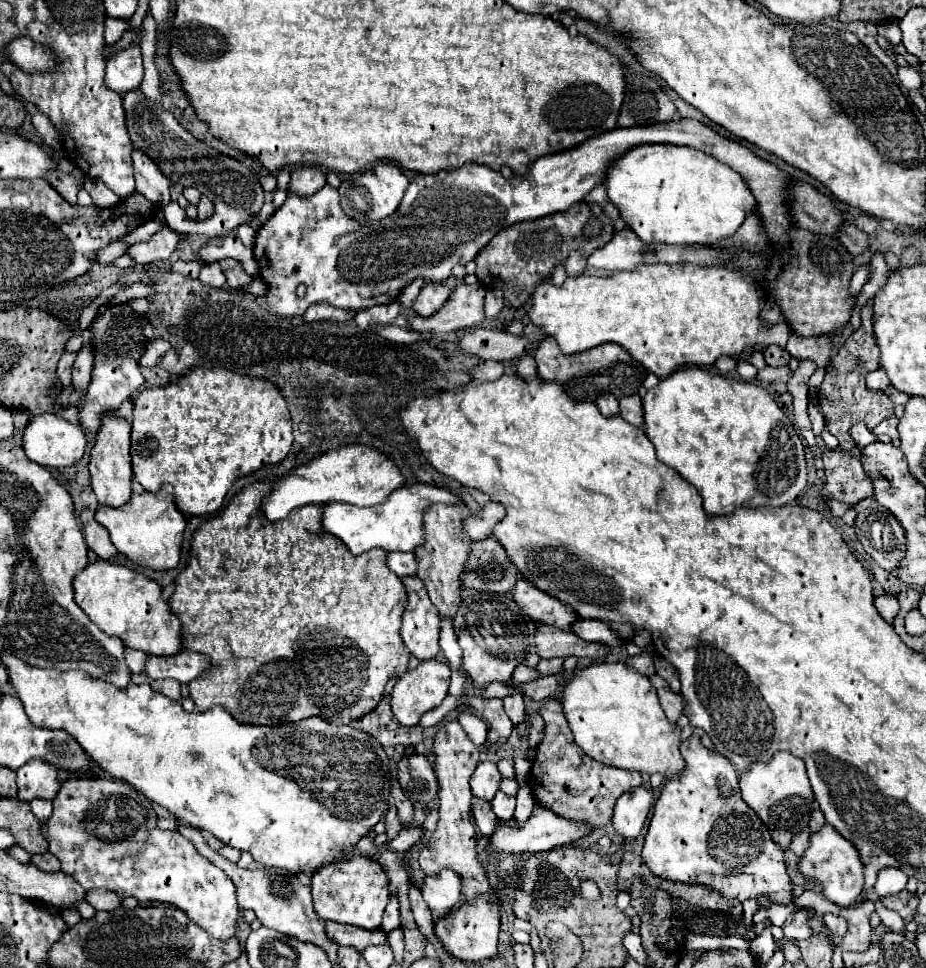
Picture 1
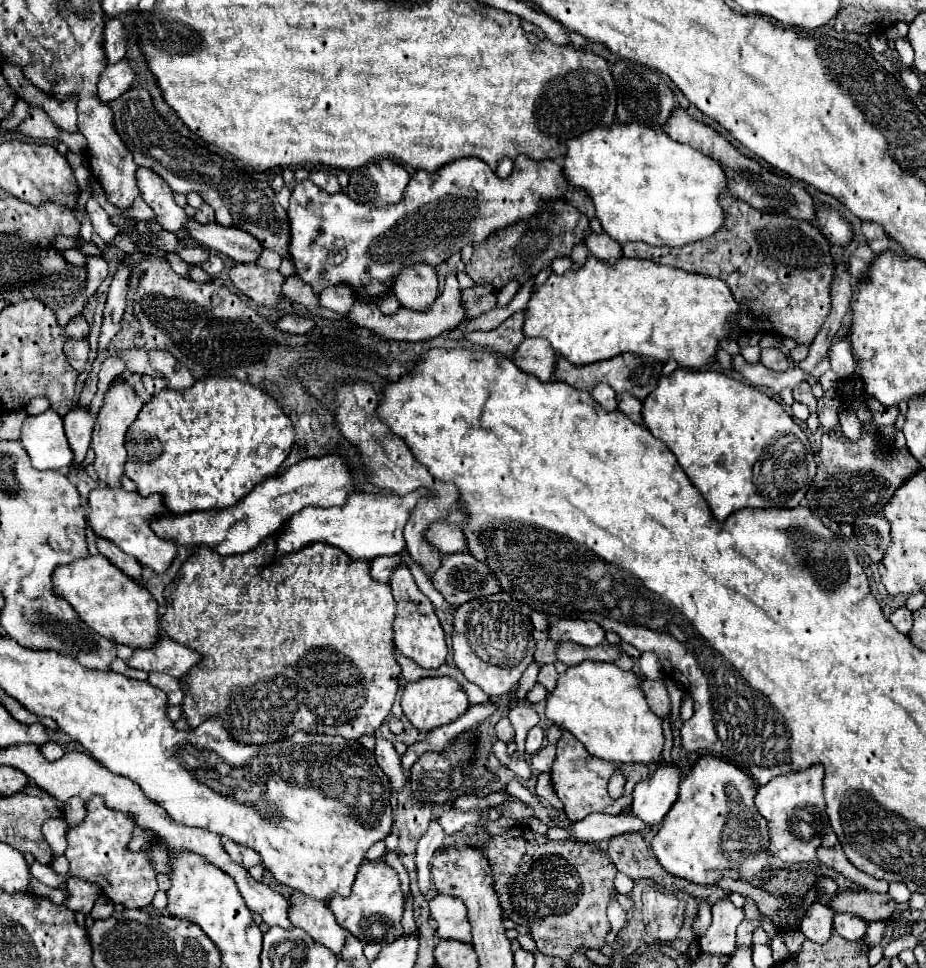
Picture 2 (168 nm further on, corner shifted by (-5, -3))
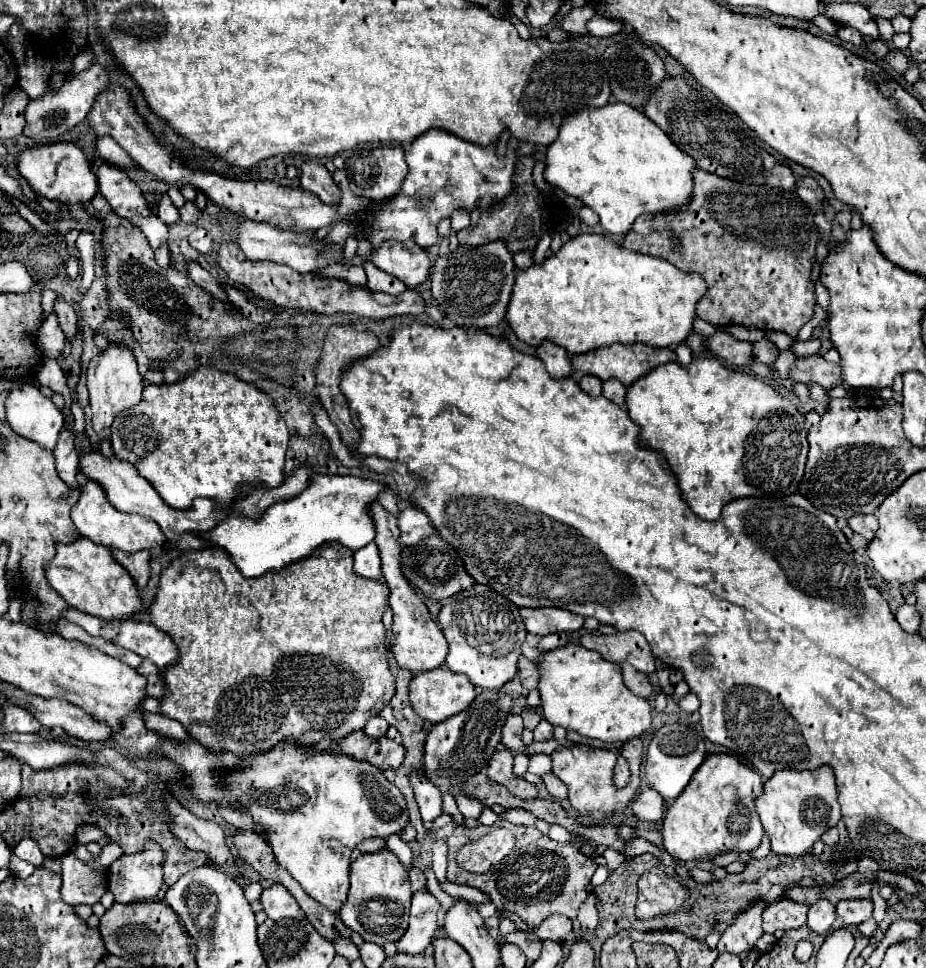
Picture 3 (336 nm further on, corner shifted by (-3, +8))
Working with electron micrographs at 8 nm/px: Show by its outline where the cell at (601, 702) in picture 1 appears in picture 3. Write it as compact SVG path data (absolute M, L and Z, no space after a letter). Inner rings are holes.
M567 643L563 647L553 649L553 651L541 653L541 657L535 661L535 665L541 673L537 689L541 695L543 717L551 725L559 725L563 729L577 731L581 737L599 739L603 743L629 741L633 737L641 737L647 731L651 731L651 705L649 705L649 701L631 693L623 683L619 665L605 661L597 651L589 651L585 647L579 647L577 643Z

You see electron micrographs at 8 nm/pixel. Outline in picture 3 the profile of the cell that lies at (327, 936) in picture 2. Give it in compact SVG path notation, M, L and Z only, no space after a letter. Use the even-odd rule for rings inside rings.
M271 885L263 889L261 893L261 907L267 913L267 917L279 921L285 917L305 917L297 901L289 895L289 891L283 885Z

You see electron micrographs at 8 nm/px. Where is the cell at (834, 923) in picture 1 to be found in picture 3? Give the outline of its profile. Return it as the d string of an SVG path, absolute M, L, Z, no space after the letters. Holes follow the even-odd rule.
M845 899L837 903L837 915L843 919L845 925L859 925L865 919L869 919L873 913L873 901L871 899Z

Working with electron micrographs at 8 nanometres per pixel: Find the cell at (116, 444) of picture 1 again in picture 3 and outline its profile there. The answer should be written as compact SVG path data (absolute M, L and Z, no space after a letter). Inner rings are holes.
M111 341L105 351L101 351L97 357L91 359L87 367L87 387L89 387L89 401L91 401L91 411L93 411L93 419L91 419L93 429L99 435L99 439L109 439L111 437L109 427L115 415L141 401L143 381L137 371L135 355L123 343Z

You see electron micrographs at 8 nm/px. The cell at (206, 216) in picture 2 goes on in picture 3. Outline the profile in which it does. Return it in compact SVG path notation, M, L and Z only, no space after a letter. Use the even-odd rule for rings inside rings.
M187 201L187 203L179 209L179 213L181 213L181 221L185 221L185 223L195 223L195 221L201 217L201 211L195 207L193 201Z

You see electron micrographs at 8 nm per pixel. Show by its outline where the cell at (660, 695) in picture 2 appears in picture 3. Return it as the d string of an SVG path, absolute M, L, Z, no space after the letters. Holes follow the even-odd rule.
M621 663L621 673L623 673L623 681L629 687L629 691L633 691L635 695L647 699L653 693L653 685L649 683L649 677L639 673L635 667L631 667L629 663Z

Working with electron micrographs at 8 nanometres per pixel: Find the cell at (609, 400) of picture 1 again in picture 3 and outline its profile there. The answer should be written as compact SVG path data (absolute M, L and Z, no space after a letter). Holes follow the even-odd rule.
M583 375L579 381L579 387L591 397L601 395L601 379L595 379L595 375Z

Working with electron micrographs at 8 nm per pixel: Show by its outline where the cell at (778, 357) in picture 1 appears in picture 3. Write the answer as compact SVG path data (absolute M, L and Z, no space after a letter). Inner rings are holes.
M761 339L761 341L753 343L753 357L755 357L757 361L769 365L769 363L773 363L773 361L777 359L777 347L775 347L771 341Z

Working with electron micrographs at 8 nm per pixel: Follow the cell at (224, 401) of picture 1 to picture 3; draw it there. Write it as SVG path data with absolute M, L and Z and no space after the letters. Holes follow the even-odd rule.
M199 367L171 385L147 385L141 401L121 411L111 425L113 453L135 465L163 501L179 511L191 509L195 497L213 499L217 509L229 509L235 499L225 499L225 493L235 493L241 485L279 487L285 479L287 441L289 429L267 393L231 373L221 373L211 367Z

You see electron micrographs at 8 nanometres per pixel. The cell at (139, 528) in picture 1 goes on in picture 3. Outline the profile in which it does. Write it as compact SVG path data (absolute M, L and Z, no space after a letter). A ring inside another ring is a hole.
M87 481L81 487L81 497L71 511L71 519L73 519L73 525L79 535L93 539L95 543L103 543L107 547L121 549L125 553L135 553L141 549L159 549L165 543L165 535L153 519L147 519L141 515L127 515L127 513L117 511L115 507L111 507L105 491L95 481Z

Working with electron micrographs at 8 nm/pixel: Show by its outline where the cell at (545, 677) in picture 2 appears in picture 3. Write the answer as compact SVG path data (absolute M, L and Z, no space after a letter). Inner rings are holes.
M519 657L519 663L517 663L517 677L519 677L519 681L521 681L521 685L525 687L525 689L535 689L537 687L537 679L539 679L539 675L537 675L539 671L537 671L537 667L533 665L533 661L531 659L527 659L527 657Z

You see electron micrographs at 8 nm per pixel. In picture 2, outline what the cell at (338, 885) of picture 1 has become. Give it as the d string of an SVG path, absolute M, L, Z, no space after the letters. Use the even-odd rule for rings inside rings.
M363 862L357 872L351 896L329 898L329 910L333 912L339 926L349 930L361 942L389 944L395 938L403 936L403 928L401 928L403 894L399 888L399 878L397 872L383 862Z

